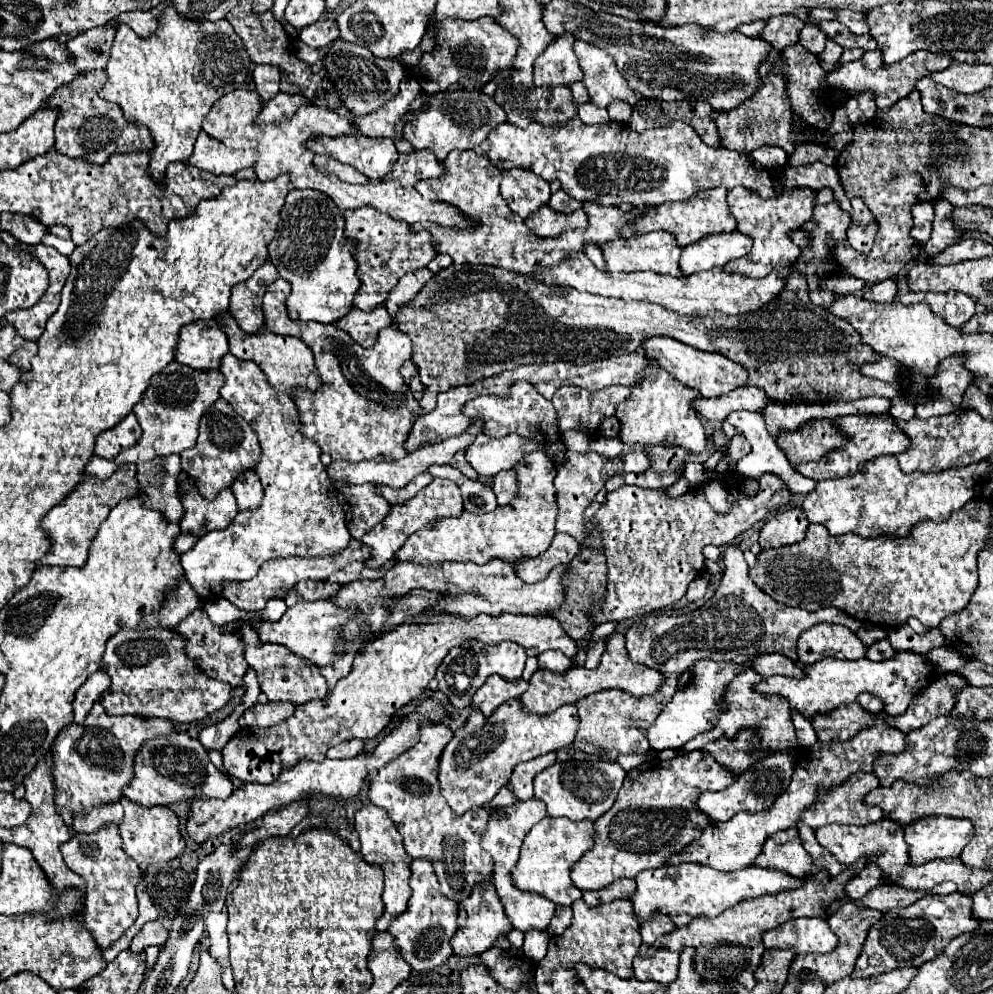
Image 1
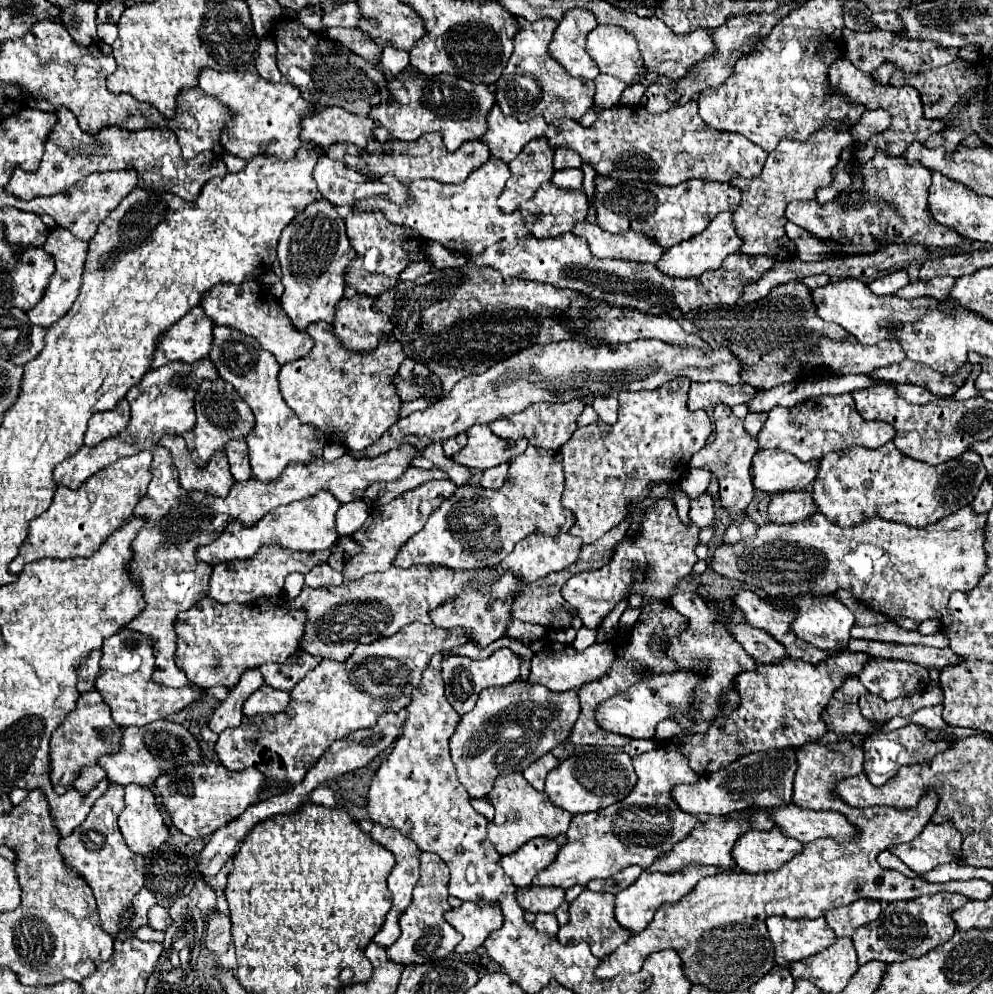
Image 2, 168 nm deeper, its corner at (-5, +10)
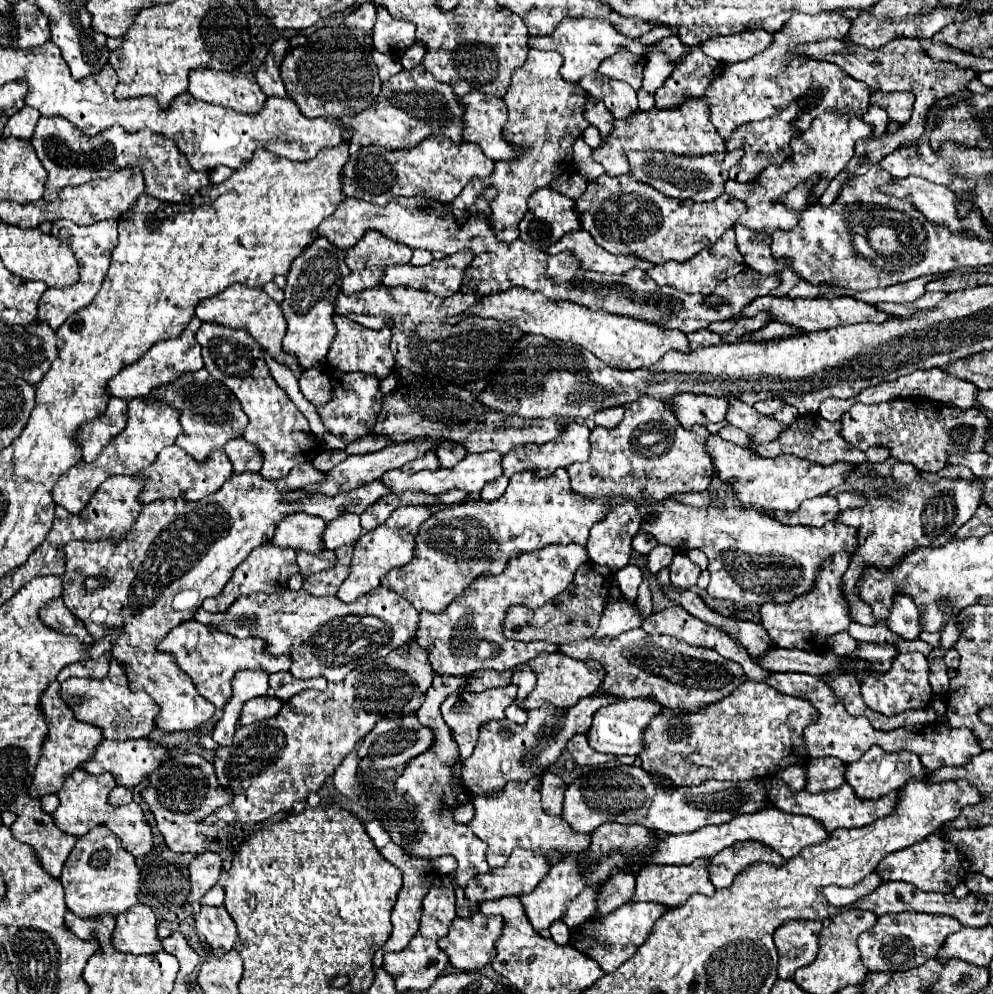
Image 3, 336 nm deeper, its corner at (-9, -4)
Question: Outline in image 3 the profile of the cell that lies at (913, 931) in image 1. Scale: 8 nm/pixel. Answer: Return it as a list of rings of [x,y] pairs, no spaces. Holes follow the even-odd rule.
[[[904,912],[904,914],[884,914],[876,920],[874,928],[864,932],[858,938],[858,948],[864,966],[870,972],[898,972],[898,970],[912,970],[922,966],[926,960],[936,958],[948,934],[958,932],[962,924],[952,920],[952,916],[932,916],[932,914],[918,914],[918,912]]]

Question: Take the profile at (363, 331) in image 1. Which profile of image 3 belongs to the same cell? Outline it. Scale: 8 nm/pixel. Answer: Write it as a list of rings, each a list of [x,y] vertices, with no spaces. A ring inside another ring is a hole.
[[[334,316],[334,324],[336,324],[336,338],[330,344],[328,350],[328,362],[330,368],[340,370],[340,372],[364,372],[364,374],[374,374],[380,378],[386,378],[388,372],[392,372],[394,368],[394,354],[390,350],[390,330],[384,326],[380,330],[370,330],[364,328],[352,320],[344,320],[344,316]]]

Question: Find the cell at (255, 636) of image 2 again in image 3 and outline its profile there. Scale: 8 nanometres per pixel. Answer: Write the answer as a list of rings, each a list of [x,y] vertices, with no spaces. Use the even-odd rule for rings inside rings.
[[[196,620],[176,626],[168,632],[168,636],[158,646],[162,652],[172,652],[176,656],[176,664],[184,670],[200,696],[210,700],[218,710],[224,708],[228,698],[232,696],[232,680],[242,670],[264,670],[268,674],[288,672],[292,660],[288,656],[268,656],[266,644],[260,638],[236,638],[220,632],[218,628],[208,628]]]

